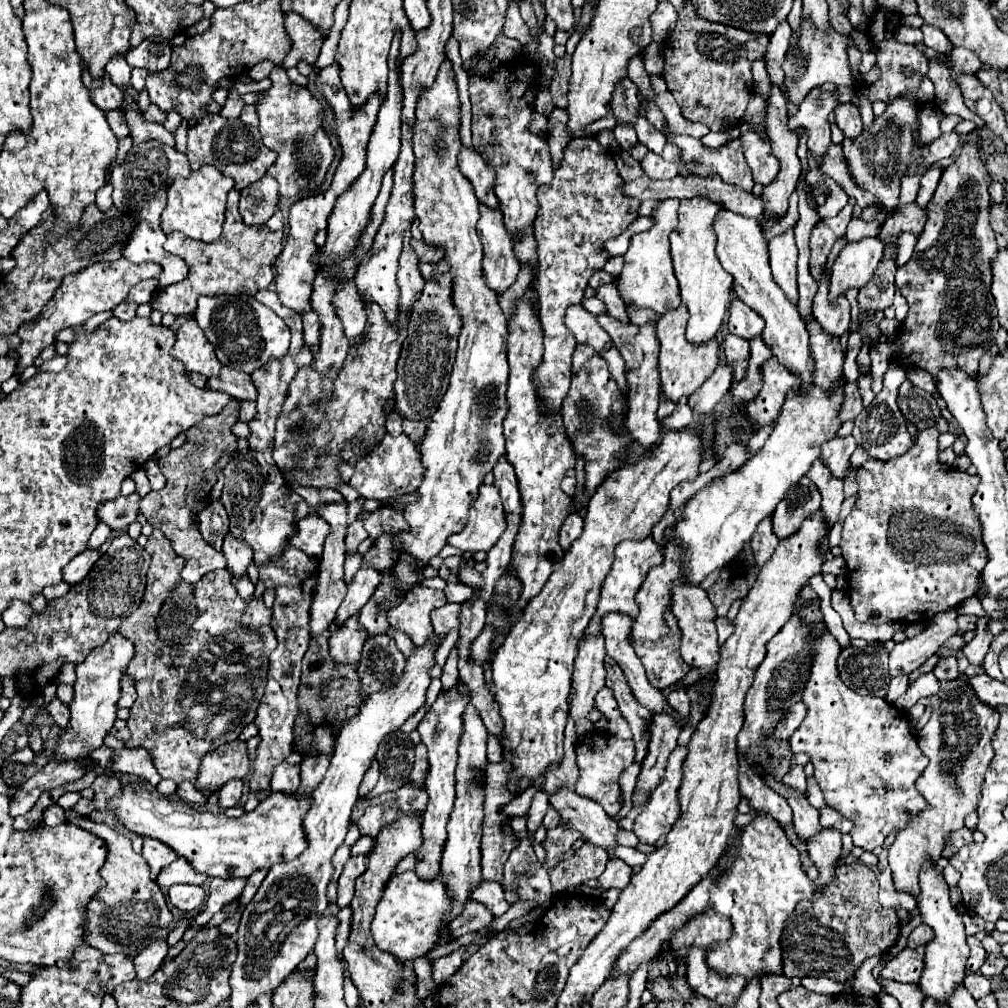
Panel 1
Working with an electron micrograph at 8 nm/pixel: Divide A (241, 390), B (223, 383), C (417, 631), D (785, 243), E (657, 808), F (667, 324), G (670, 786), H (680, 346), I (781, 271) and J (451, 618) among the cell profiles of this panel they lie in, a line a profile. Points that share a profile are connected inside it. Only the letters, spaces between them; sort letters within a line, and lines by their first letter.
A B
C
D I
E G
F H
J

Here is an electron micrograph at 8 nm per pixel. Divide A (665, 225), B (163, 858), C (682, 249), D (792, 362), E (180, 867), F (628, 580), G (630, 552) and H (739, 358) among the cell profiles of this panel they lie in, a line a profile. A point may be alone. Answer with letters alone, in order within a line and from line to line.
A
B
C
D
E
F G
H

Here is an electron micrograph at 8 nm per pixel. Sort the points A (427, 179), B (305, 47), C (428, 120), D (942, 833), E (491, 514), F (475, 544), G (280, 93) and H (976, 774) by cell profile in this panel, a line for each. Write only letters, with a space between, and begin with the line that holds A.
A C
B
D H
E F
G

